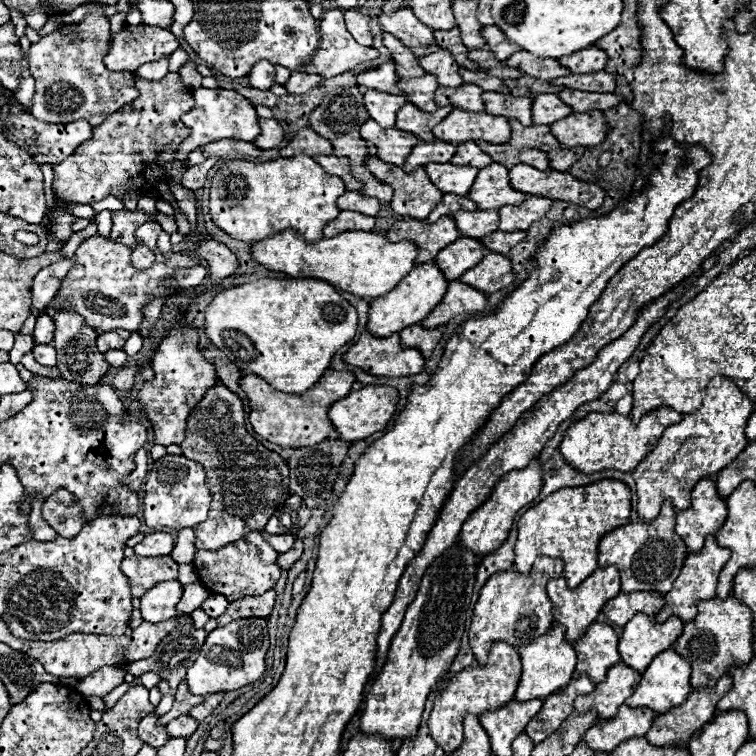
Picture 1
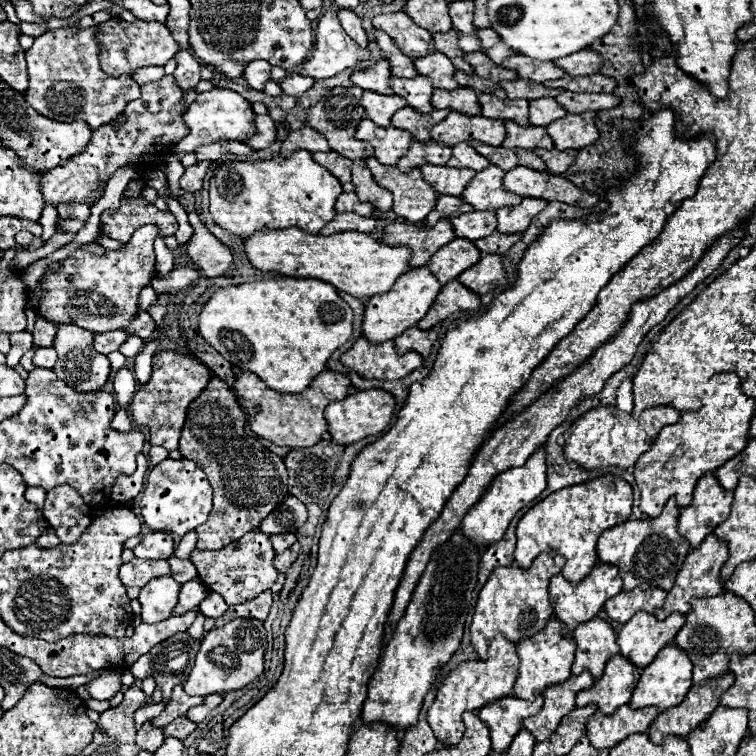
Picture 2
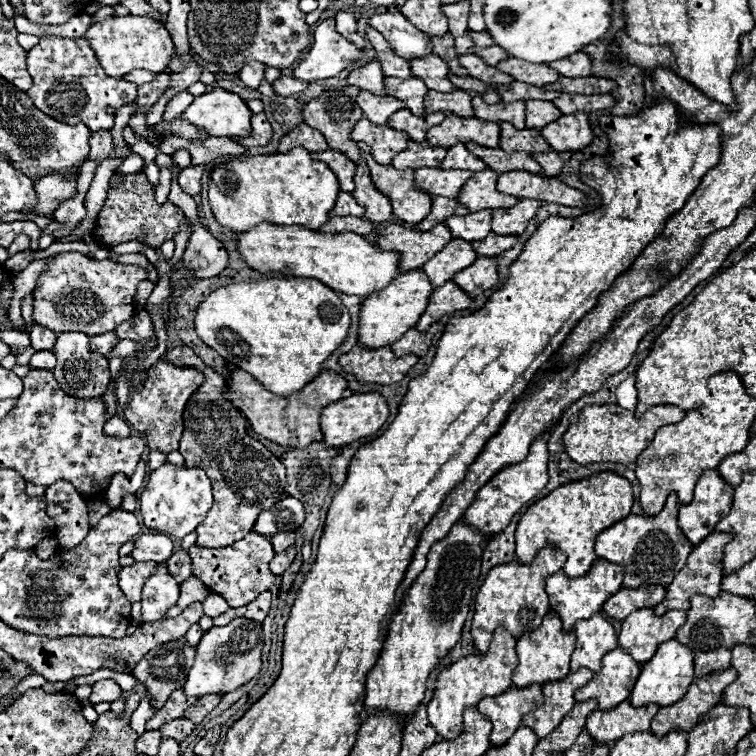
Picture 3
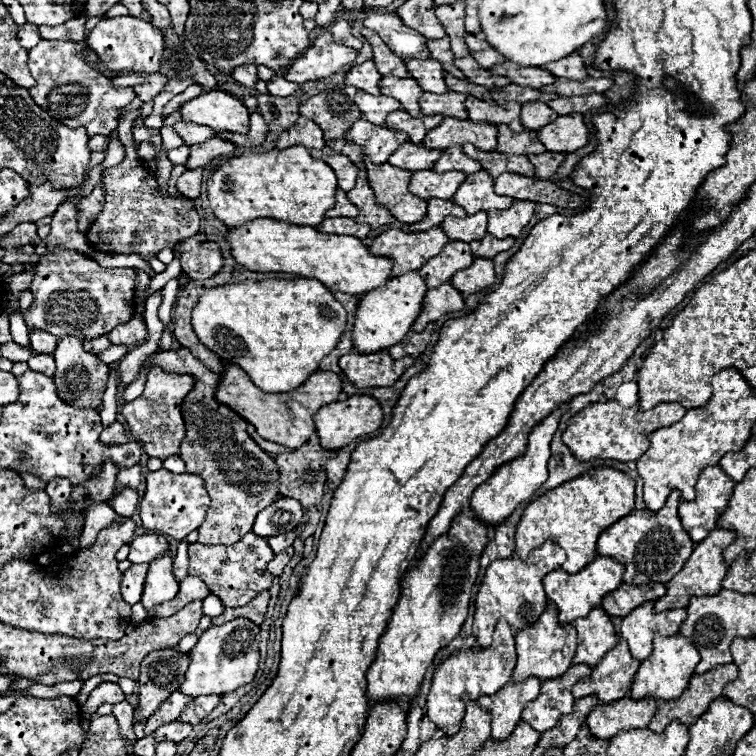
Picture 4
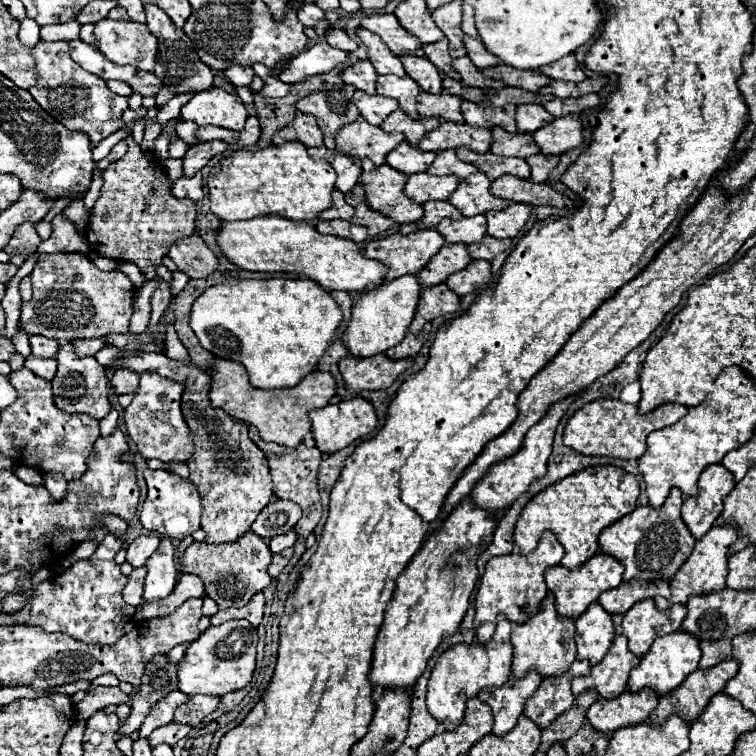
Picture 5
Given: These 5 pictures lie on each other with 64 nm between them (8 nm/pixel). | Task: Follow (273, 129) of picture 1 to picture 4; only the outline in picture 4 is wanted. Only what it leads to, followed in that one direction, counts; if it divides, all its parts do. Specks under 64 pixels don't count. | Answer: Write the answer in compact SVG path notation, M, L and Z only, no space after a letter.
M250 114L250 130L248 134L232 134L232 132L218 132L214 130L214 136L222 138L222 140L228 140L236 146L260 146L266 138L266 124L264 124L264 118L260 114Z

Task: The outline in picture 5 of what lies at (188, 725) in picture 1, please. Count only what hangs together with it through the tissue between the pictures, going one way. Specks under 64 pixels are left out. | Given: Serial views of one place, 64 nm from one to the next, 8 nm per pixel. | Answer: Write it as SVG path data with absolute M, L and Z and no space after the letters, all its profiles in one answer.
M166 724L166 726L160 726L156 728L150 736L148 736L148 742L150 746L156 746L156 744L170 744L174 746L178 740L182 740L192 728L186 726L186 724Z

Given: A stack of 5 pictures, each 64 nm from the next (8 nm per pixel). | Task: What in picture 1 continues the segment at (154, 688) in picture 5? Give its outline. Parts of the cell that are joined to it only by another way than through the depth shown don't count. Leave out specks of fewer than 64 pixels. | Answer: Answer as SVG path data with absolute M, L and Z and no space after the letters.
M190 616L180 618L180 628L174 628L154 650L152 656L128 664L128 672L142 676L146 672L158 672L162 680L170 684L170 692L186 680L186 670L194 664L200 648L206 640L204 630L194 630Z

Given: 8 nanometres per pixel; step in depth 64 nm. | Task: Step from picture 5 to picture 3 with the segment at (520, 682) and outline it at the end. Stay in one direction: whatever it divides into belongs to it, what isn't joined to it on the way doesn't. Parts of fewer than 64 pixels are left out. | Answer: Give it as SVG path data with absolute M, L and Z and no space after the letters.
M530 684L528 688L508 688L502 696L492 696L488 700L480 700L478 710L490 718L492 734L490 740L494 746L502 746L522 724L522 716L536 708L542 700L540 684Z

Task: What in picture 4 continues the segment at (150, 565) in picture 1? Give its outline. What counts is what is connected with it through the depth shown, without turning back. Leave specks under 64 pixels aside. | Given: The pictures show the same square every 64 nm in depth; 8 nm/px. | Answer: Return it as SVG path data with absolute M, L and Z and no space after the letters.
M134 564L130 570L124 572L124 580L122 580L122 598L124 598L128 604L140 602L146 572L148 572L148 564Z

